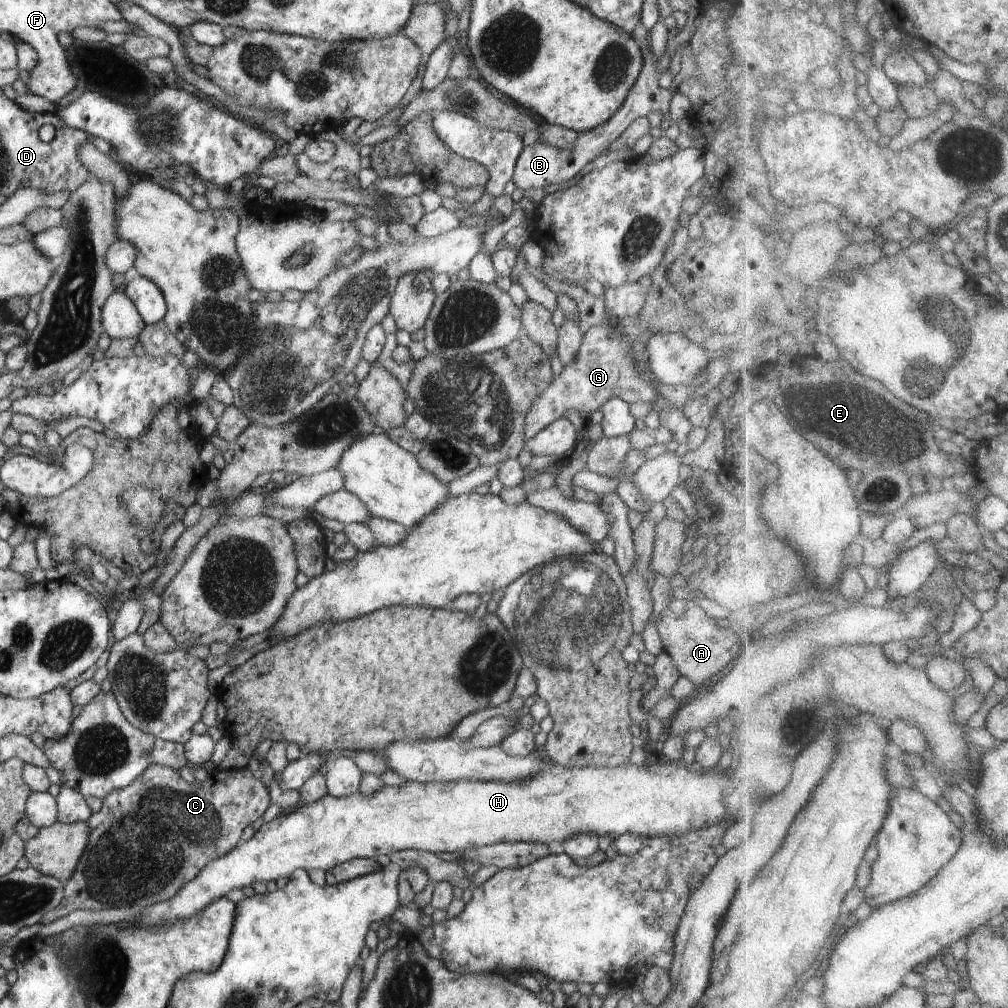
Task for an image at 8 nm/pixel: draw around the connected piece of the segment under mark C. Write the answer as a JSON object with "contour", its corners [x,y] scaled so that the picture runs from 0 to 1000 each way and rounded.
{"contour":[[[161,758],[147,760],[127,780],[113,784],[101,796],[99,804],[86,813],[89,831],[73,867],[63,875],[63,891],[42,910],[40,917],[50,917],[73,903],[141,903],[173,891],[206,855],[232,843],[242,821],[256,813],[269,799],[266,782],[244,760],[240,764],[208,762],[204,774],[187,777],[177,765]]]}

